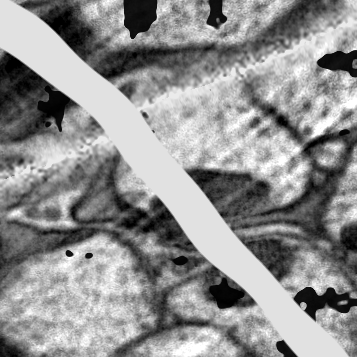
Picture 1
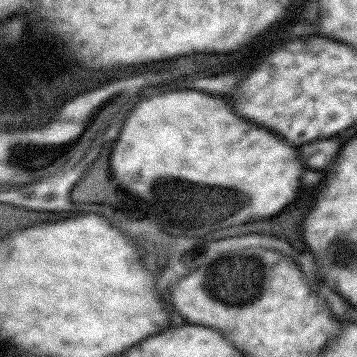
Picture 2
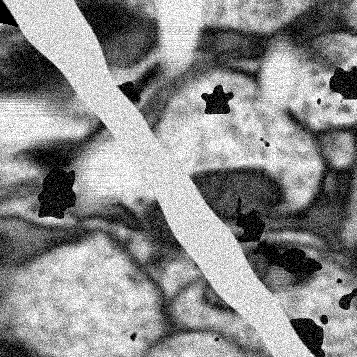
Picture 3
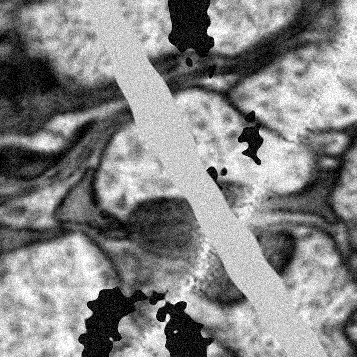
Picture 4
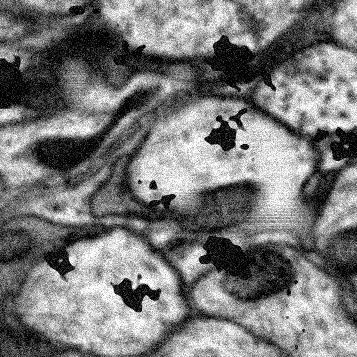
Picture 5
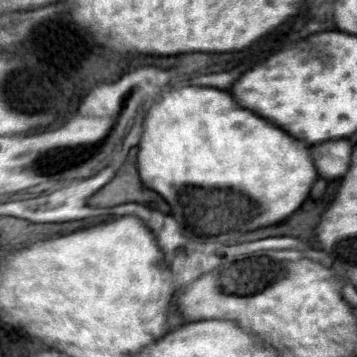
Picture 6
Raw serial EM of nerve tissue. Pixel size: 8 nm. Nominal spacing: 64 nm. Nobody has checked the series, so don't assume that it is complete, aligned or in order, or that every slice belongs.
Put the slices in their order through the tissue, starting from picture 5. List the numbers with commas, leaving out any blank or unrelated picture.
5, 3, 6, 1, 2, 4

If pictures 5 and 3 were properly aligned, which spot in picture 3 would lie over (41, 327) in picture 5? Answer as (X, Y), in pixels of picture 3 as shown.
(32, 339)

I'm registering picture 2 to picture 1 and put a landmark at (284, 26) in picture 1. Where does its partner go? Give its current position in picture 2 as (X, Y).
(276, 34)

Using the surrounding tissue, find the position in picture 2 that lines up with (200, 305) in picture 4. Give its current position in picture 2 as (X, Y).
(212, 309)

